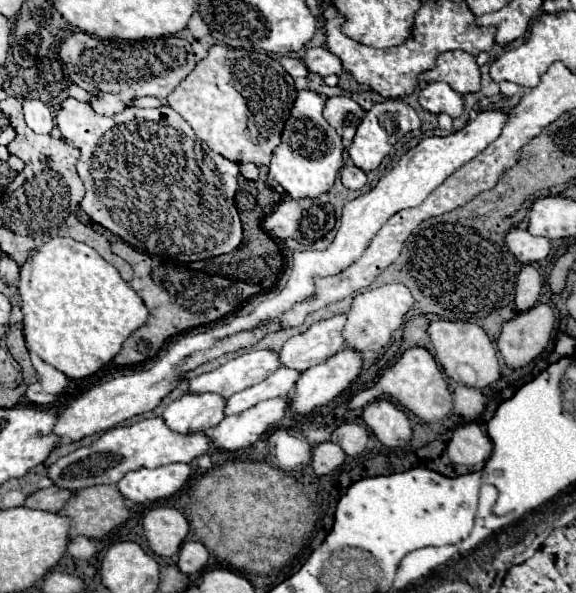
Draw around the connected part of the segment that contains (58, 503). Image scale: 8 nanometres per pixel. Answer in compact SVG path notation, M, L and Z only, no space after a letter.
M50 487L50 489L42 489L42 491L36 491L32 493L28 499L26 499L26 507L30 509L44 509L44 511L54 511L58 513L60 509L66 507L66 501L78 491L70 491L70 489L58 489L58 487Z

